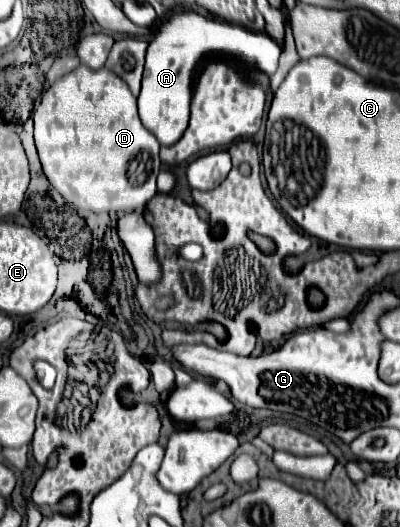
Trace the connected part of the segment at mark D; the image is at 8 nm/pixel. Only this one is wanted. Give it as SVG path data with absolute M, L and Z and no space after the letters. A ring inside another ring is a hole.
M79 65L75 71L67 73L59 81L55 81L43 95L41 103L35 107L35 145L39 151L39 159L43 165L43 173L49 183L73 205L103 213L103 211L135 211L143 209L149 199L157 195L155 179L159 175L159 141L153 133L149 133L139 115L137 115L137 99L109 69L89 69Z

